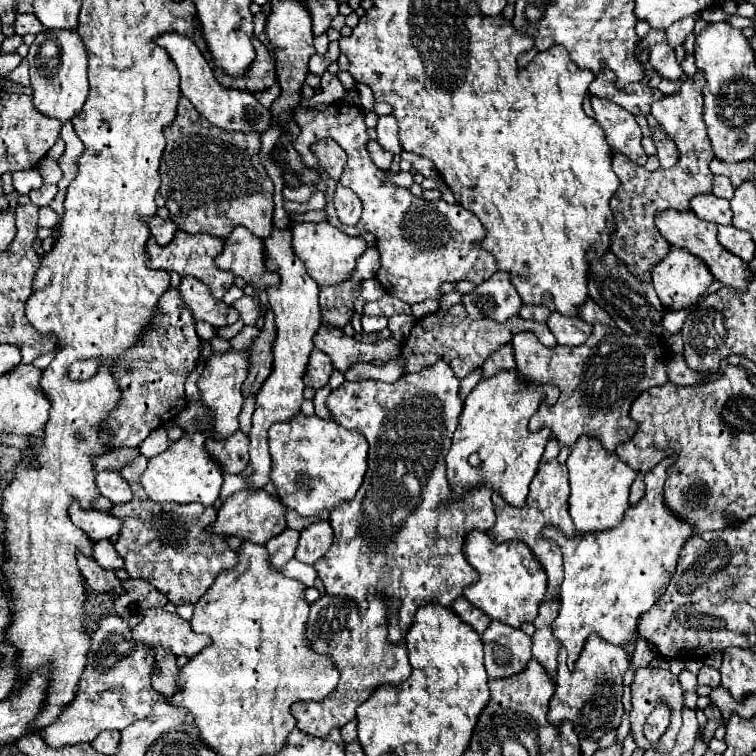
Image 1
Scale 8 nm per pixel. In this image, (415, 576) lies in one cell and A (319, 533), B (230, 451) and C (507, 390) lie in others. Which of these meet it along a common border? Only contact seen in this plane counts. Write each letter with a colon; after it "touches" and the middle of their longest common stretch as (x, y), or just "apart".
A: touches (330, 544)
B: apart
C: touches (446, 465)

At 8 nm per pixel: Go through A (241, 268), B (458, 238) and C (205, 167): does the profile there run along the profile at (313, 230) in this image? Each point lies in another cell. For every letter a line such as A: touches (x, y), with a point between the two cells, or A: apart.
A: apart
B: touches (343, 230)
C: apart

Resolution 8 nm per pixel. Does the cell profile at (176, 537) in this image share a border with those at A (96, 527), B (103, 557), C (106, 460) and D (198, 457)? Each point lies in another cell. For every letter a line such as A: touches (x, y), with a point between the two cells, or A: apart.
A: touches (118, 519)
B: touches (119, 555)
C: touches (128, 462)
D: touches (176, 504)

